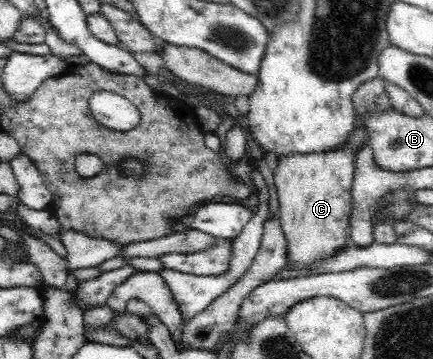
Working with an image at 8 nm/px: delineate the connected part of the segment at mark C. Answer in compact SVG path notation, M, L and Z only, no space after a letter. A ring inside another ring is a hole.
M380 77L368 79L358 85L350 97L350 103L354 108L354 129L348 133L349 137L344 143L338 143L338 147L326 152L292 153L278 156L274 169L274 180L278 190L280 224L287 239L287 263L289 265L297 263L304 269L306 265L314 261L322 261L326 255L330 255L330 251L338 251L338 248L350 244L348 228L353 204L351 186L356 169L356 155L362 146L369 143L365 121L374 112L381 114L394 110L388 92L385 91L385 82Z

